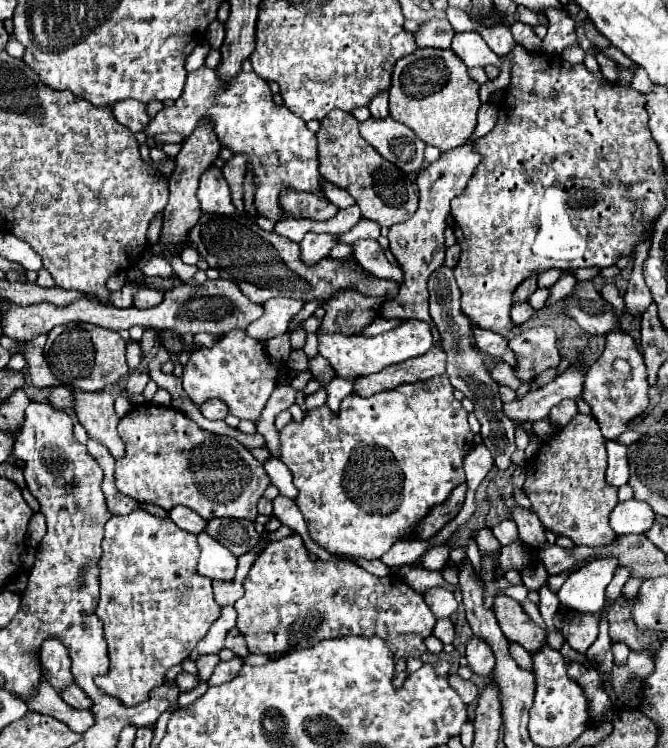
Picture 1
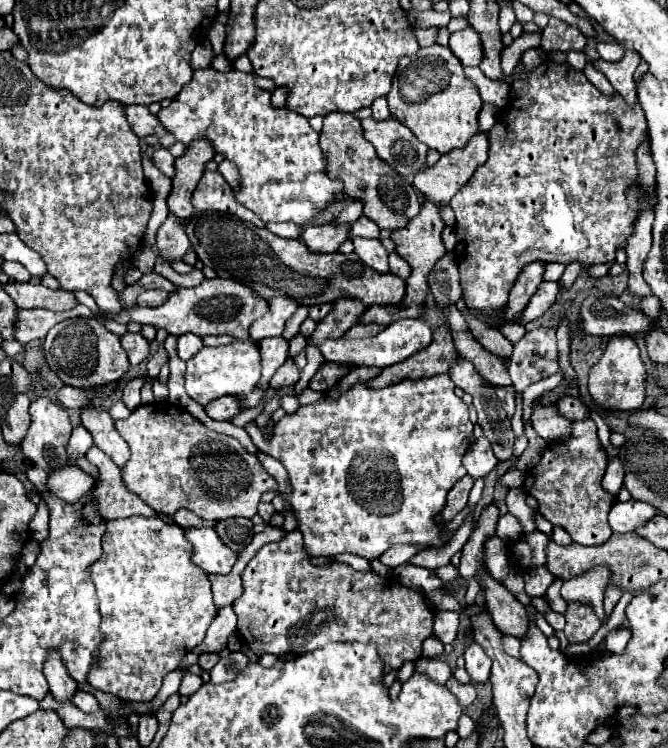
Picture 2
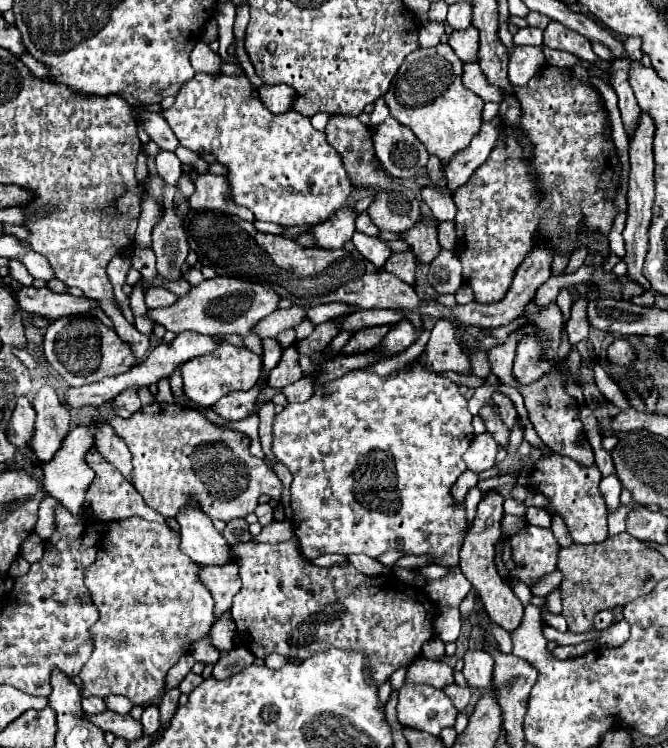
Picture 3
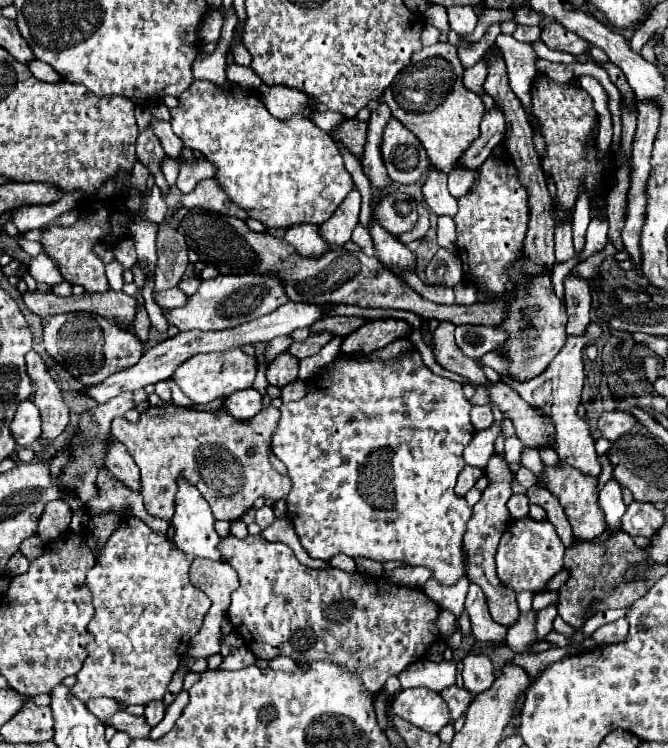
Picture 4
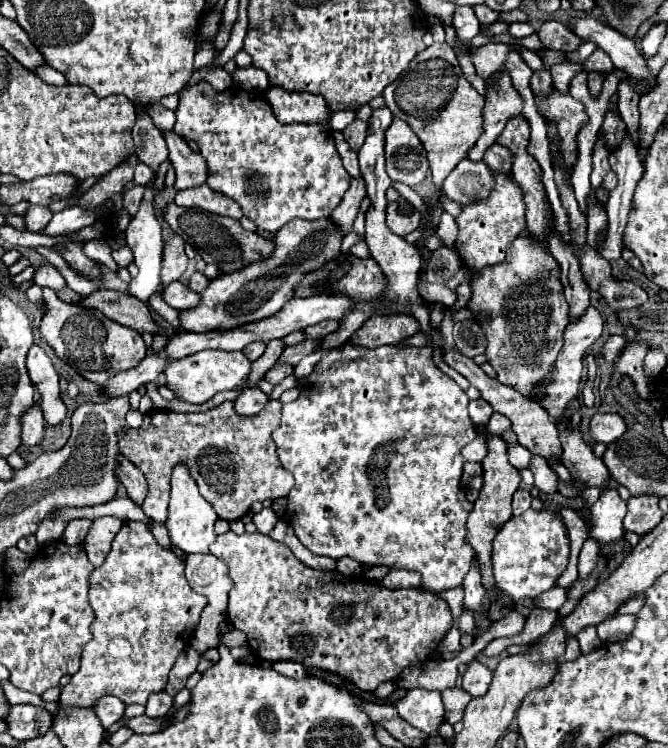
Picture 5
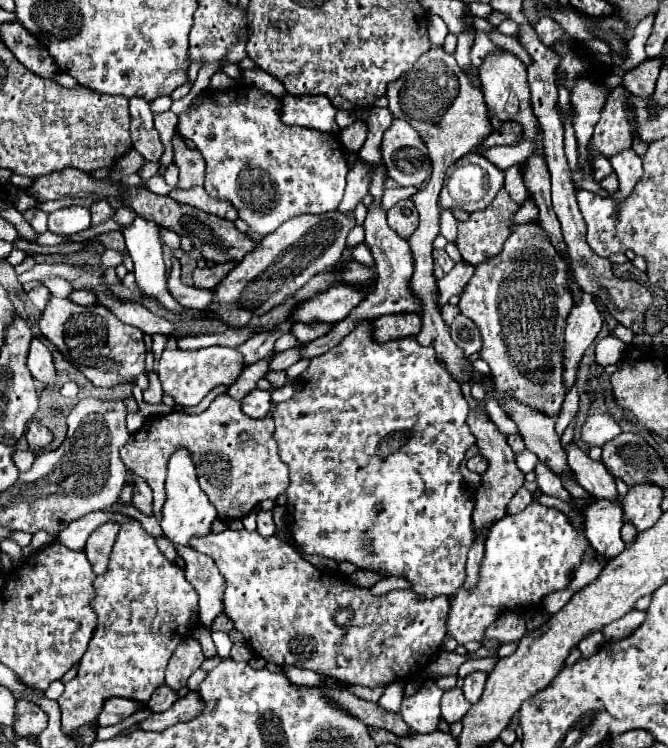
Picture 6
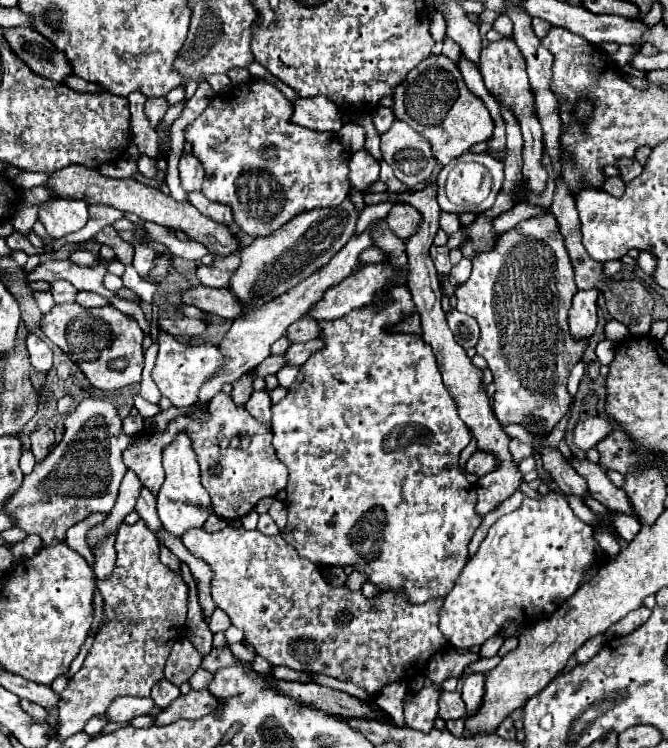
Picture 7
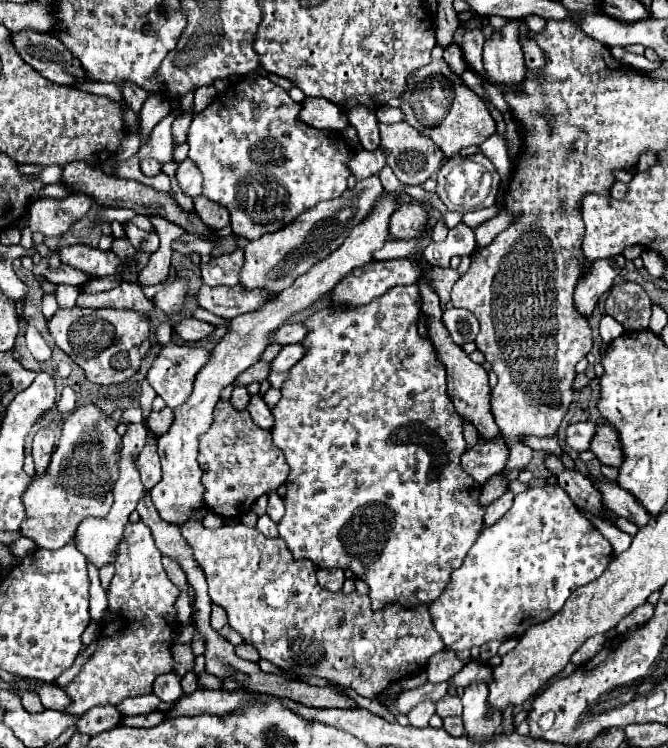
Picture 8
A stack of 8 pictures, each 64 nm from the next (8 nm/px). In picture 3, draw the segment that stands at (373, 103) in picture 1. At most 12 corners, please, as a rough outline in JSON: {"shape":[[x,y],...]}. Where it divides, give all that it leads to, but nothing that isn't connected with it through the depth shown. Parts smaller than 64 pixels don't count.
{"shape":[[380,98],[374,102],[370,120],[374,126],[386,120],[390,114],[386,102]]}

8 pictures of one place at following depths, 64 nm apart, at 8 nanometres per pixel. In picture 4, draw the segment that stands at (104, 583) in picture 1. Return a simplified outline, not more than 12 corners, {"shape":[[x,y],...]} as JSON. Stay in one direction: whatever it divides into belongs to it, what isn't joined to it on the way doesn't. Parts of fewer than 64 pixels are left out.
{"shape":[[122,518],[86,586],[82,702],[162,700],[210,608],[192,560]]}

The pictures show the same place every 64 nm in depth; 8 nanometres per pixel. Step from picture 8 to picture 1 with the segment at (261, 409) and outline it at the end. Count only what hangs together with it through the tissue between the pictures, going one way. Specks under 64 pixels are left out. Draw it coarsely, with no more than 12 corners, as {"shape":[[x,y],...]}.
{"shape":[[220,400],[200,404],[200,412],[208,420],[224,420],[228,406]]}

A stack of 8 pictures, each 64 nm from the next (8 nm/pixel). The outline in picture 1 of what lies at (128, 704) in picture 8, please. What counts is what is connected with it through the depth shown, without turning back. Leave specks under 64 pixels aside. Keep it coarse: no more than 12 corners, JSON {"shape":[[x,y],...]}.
{"shape":[[76,684],[60,696],[76,710],[90,710],[90,698]]}

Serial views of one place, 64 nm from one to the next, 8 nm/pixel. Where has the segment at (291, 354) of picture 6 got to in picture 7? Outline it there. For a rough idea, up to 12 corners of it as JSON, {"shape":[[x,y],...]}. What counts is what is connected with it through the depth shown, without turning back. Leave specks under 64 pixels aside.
{"shape":[[270,356],[256,366],[254,376],[266,378],[284,368],[284,356]]}

